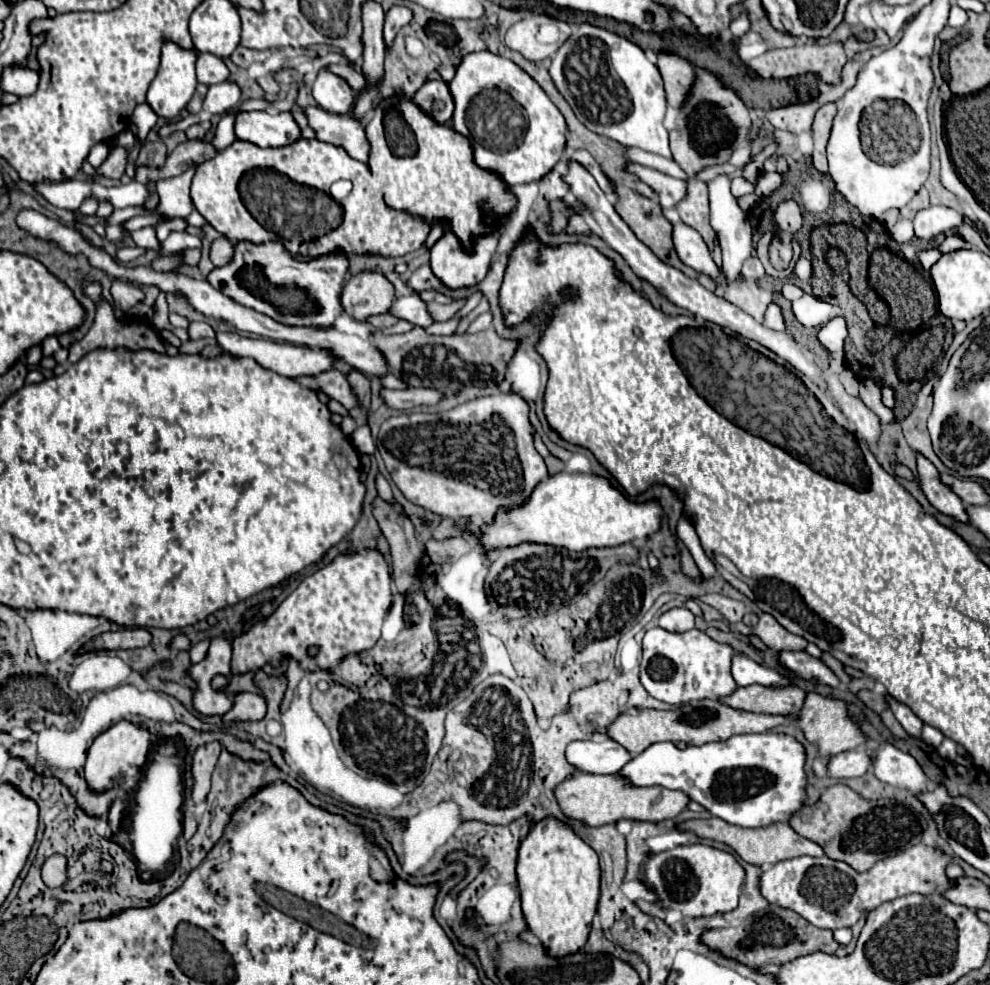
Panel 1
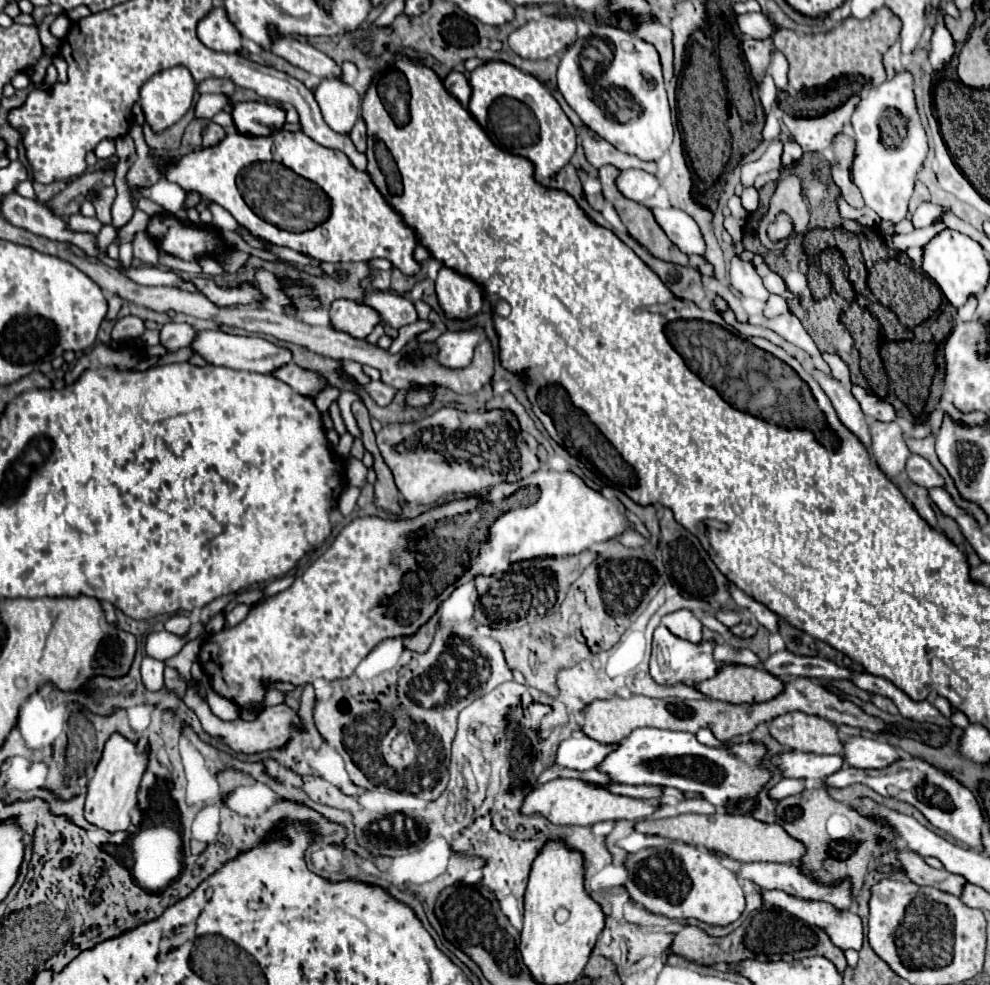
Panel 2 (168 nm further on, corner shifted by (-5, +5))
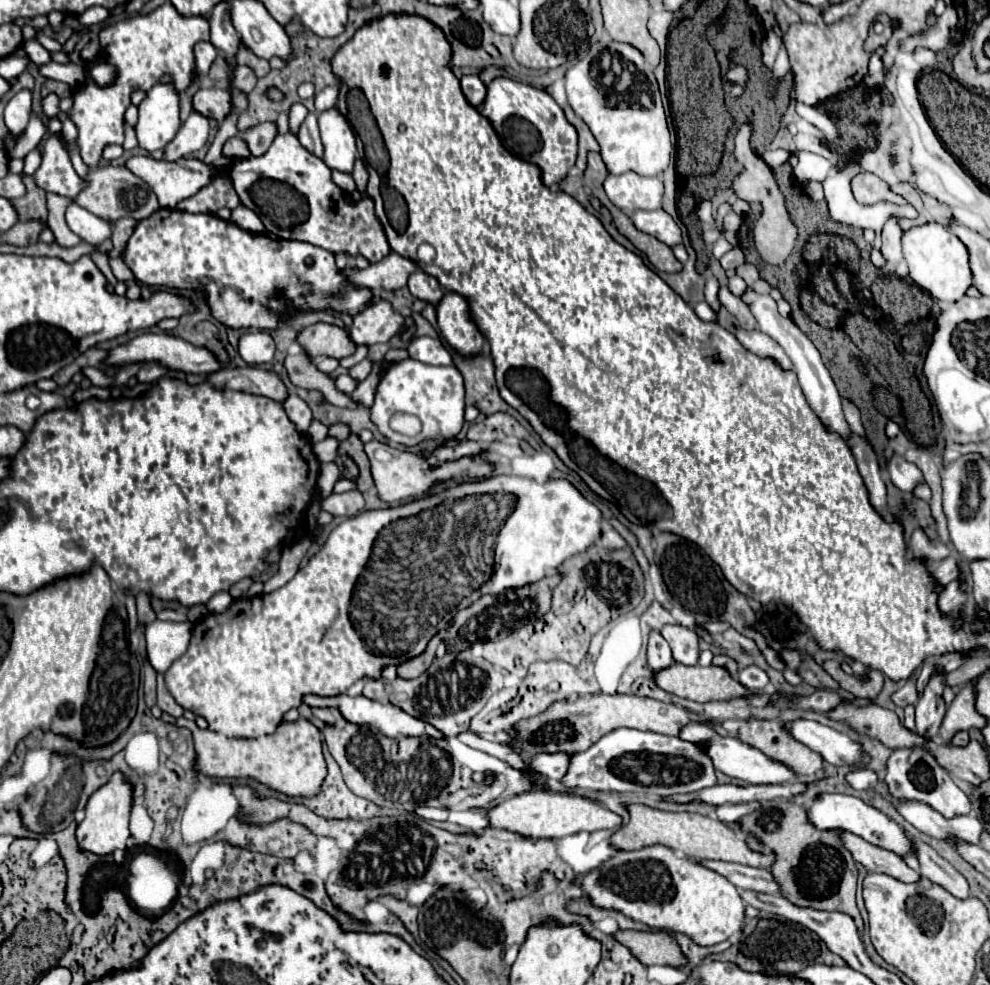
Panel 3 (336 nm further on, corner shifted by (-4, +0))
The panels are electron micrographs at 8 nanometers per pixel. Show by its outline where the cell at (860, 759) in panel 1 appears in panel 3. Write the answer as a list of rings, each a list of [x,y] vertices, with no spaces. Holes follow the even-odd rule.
[[[689,723],[681,729],[679,739],[689,741],[697,747],[703,749],[703,753],[711,759],[713,767],[729,777],[737,777],[743,779],[747,783],[753,785],[761,785],[761,783],[787,783],[787,781],[795,781],[797,775],[789,773],[789,769],[785,769],[785,765],[777,765],[777,761],[769,761],[769,757],[765,757],[759,749],[753,749],[741,741],[737,741],[735,737],[725,737],[719,735],[717,731],[713,731],[711,727],[703,725],[703,723]]]

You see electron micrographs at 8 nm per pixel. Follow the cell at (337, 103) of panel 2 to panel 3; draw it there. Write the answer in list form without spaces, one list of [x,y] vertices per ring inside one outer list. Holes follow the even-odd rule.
[[[337,109],[319,113],[319,129],[323,143],[323,161],[331,171],[353,173],[357,161],[357,147],[349,123]]]

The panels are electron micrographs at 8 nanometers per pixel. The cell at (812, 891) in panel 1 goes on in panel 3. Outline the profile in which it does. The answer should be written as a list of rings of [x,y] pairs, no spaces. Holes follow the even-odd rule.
[[[701,859],[699,861],[703,867],[723,875],[729,879],[737,889],[751,889],[751,891],[761,891],[761,893],[779,893],[777,883],[773,881],[773,875],[769,869],[763,867],[747,867],[739,863],[727,863],[727,861],[711,861],[711,859]]]

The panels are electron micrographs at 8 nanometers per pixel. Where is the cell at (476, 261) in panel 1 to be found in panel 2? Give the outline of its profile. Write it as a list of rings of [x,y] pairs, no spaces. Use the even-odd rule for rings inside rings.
[[[440,266],[436,294],[448,318],[470,318],[482,310],[482,286],[448,266]]]

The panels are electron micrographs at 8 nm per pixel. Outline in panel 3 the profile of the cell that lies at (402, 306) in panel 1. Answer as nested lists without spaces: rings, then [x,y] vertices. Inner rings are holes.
[[[373,297],[373,305],[369,305],[369,309],[361,313],[361,317],[353,317],[353,325],[349,327],[349,339],[355,345],[387,343],[399,333],[401,327],[403,317],[391,309],[389,301]]]

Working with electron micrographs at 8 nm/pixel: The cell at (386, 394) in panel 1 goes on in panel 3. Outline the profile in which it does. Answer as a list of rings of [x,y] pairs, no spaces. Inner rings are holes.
[[[291,343],[285,357],[285,369],[293,385],[303,389],[317,389],[323,393],[323,397],[337,407],[351,407],[357,405],[351,401],[349,395],[343,395],[335,389],[335,381],[331,381],[325,373],[321,373],[313,361],[305,361],[305,353],[301,353],[301,345]]]

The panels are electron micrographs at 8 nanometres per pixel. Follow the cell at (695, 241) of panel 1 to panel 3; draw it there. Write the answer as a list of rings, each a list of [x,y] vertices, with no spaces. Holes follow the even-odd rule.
[[[655,209],[655,211],[635,211],[635,215],[631,217],[631,221],[633,221],[633,225],[639,231],[643,231],[647,235],[653,235],[655,239],[663,241],[669,247],[681,243],[681,231],[679,231],[677,223],[663,209]]]

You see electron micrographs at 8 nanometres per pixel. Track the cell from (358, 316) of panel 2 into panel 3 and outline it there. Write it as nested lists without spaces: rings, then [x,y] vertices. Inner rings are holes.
[[[315,323],[301,329],[297,341],[311,359],[315,359],[317,355],[341,359],[341,357],[349,357],[355,351],[355,345],[353,341],[349,341],[347,331],[327,323]]]

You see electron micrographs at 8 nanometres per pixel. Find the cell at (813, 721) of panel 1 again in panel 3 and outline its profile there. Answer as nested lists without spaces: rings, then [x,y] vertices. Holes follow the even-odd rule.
[[[747,721],[739,727],[737,737],[765,753],[769,759],[783,763],[795,775],[813,775],[821,769],[823,757],[817,757],[817,753],[805,749],[805,745],[793,741],[793,737],[781,729],[781,721]]]

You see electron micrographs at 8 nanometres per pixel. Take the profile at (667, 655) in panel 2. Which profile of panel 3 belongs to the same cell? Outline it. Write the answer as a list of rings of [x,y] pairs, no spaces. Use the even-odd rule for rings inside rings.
[[[651,629],[649,633],[649,647],[647,647],[647,667],[651,671],[657,671],[657,669],[665,669],[673,663],[673,657],[669,653],[669,645],[667,641],[661,637],[659,631]]]

